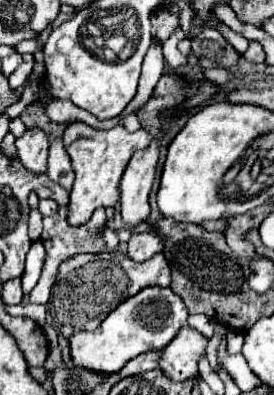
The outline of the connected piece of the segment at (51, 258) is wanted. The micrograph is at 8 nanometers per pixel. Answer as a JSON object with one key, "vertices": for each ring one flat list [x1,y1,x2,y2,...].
{"vertices":[[59,207,57,215,43,219,45,227,43,227,41,241,43,241,43,247,45,247,45,263,43,263,41,277,39,277,37,285,33,287,33,291,29,295,31,303,47,303,49,291,51,291,51,287,55,283,55,277,57,277,57,267,65,257,71,257,73,253,101,253,101,251,105,251,103,239,93,235,93,231,97,227,101,227,103,223,105,223,105,209,95,209,93,217,85,225,79,225,77,229,73,229,73,225,69,225,69,221,67,221,67,207]]}

